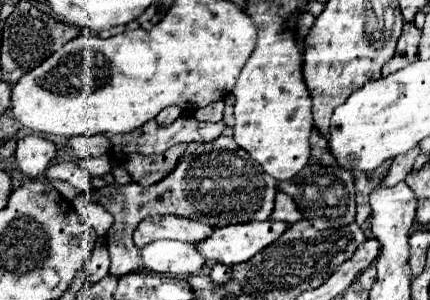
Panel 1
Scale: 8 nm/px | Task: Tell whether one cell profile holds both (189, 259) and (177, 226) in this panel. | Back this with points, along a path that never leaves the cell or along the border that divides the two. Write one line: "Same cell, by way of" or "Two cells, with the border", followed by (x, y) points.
Two cells, with the border (138, 249), (144, 247), (144, 245), (147, 245), (148, 243), (151, 243), (152, 241), (157, 240), (178, 240), (193, 244)

